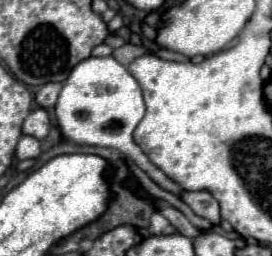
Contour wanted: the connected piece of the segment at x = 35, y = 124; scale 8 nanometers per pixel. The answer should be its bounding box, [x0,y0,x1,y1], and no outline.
[23,109,49,139]

